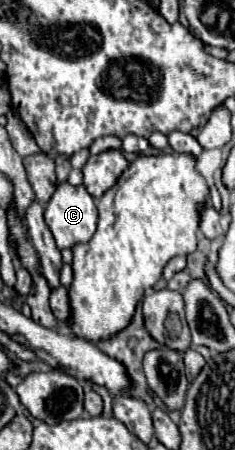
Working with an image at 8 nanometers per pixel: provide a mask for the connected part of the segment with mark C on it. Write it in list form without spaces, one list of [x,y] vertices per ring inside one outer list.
[[[68,181],[60,183],[46,207],[44,217],[60,249],[86,243],[96,233],[98,211],[84,185],[72,187]]]

